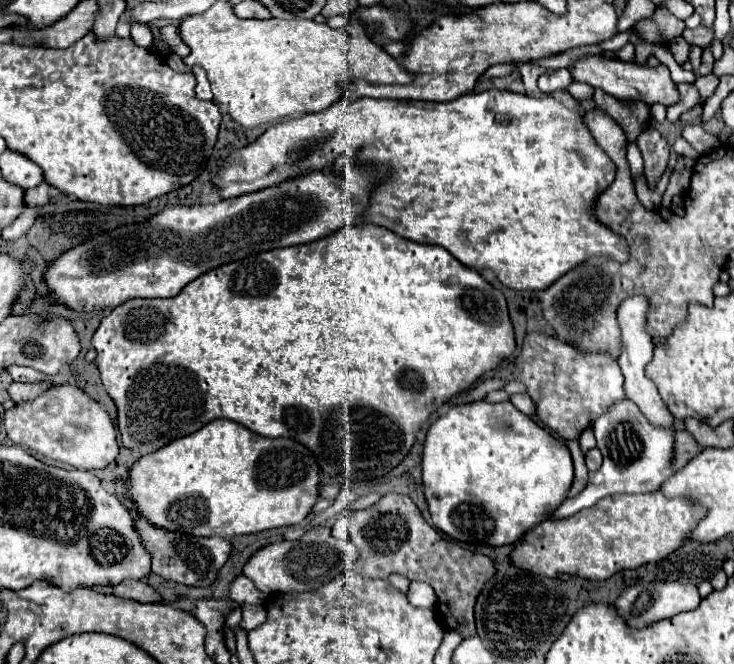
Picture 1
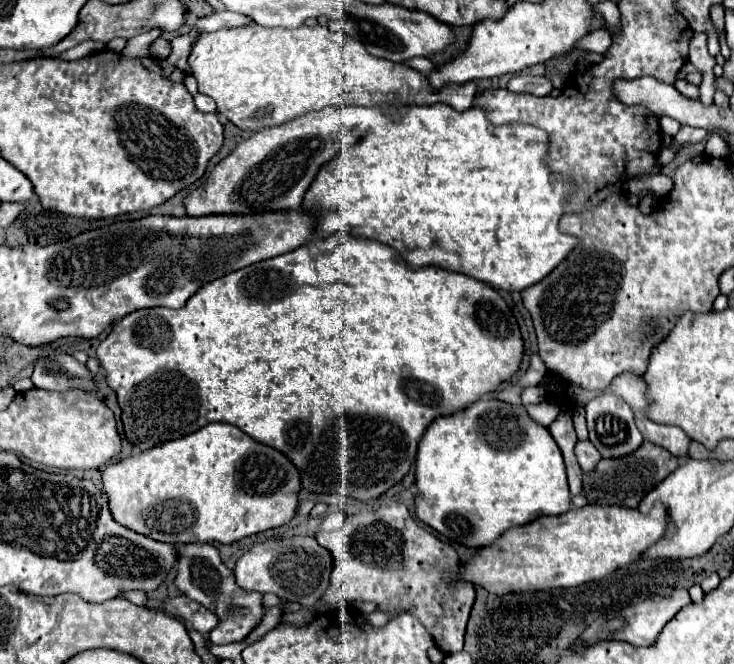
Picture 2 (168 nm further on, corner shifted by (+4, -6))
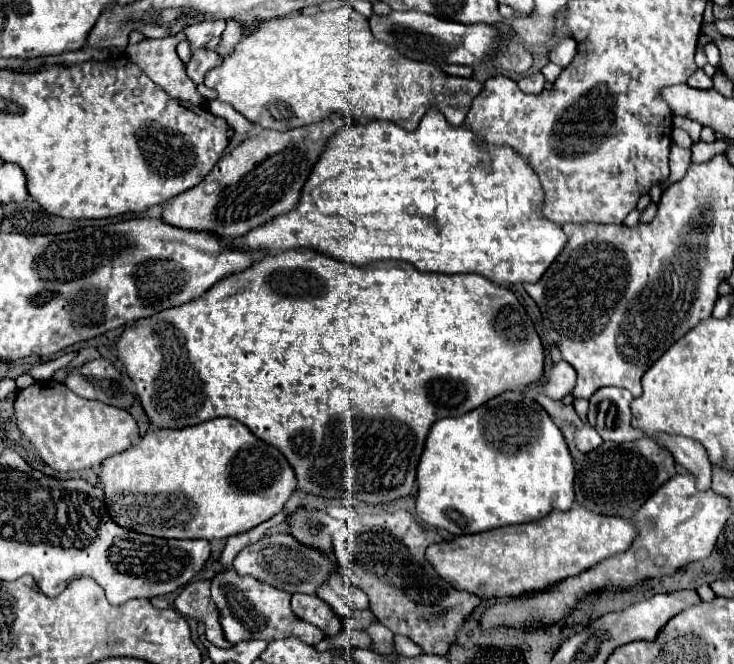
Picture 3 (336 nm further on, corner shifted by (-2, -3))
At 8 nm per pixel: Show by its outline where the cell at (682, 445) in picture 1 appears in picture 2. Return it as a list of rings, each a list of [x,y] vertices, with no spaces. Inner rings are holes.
[[[644,441],[640,449],[636,449],[632,455],[626,455],[624,459],[600,459],[596,471],[582,475],[582,493],[590,505],[622,505],[634,509],[644,499],[644,495],[648,495],[648,491],[652,491],[654,485],[668,477],[676,467],[678,459],[674,455],[654,443]]]

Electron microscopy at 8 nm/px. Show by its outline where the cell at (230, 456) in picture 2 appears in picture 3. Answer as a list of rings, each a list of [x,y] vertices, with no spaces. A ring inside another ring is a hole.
[[[214,418],[214,420],[202,422],[202,424],[184,428],[184,430],[158,430],[156,434],[146,432],[138,440],[136,446],[130,446],[128,450],[124,450],[116,456],[110,456],[102,462],[100,482],[102,482],[102,488],[106,492],[106,508],[108,508],[112,520],[116,524],[120,524],[128,530],[148,534],[148,536],[158,536],[158,538],[202,538],[202,540],[216,540],[216,538],[226,540],[230,536],[252,530],[254,526],[258,526],[258,524],[270,520],[274,514],[278,514],[284,508],[284,504],[288,502],[288,498],[292,496],[292,492],[296,490],[296,476],[294,476],[292,466],[284,458],[284,454],[278,448],[274,448],[274,446],[262,442],[260,438],[256,438],[242,422],[238,424],[238,420],[234,420],[234,418]]]

